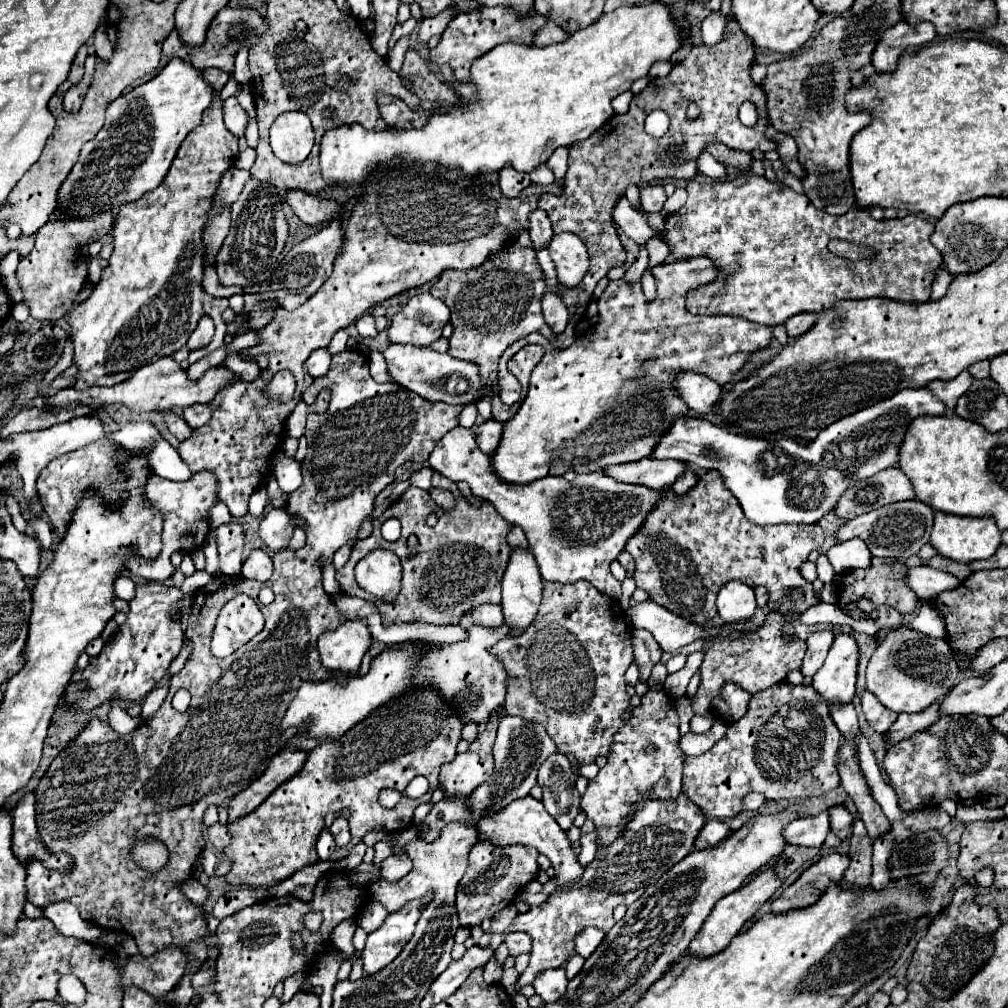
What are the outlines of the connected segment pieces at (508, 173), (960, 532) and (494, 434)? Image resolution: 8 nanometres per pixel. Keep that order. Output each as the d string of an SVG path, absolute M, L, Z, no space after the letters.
M511 165L509 167L503 167L499 171L499 175L501 175L501 191L507 197L517 197L531 183L529 175L521 175L519 171L513 171Z
M935 513L931 545L947 559L971 563L977 559L989 559L997 551L1001 545L1001 531L997 529L993 517L959 517L951 513Z
M489 419L489 421L485 421L483 425L477 427L475 439L477 439L477 445L483 453L493 455L495 449L499 447L501 435L503 435L503 423L497 423L495 419Z

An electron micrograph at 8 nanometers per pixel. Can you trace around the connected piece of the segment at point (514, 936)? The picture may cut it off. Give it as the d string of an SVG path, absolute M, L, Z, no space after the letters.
M509 933L505 937L505 943L509 947L511 957L517 957L521 953L529 953L531 951L531 937L527 933Z

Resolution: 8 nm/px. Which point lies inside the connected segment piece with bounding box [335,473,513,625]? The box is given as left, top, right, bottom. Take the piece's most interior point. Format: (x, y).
(459, 563)

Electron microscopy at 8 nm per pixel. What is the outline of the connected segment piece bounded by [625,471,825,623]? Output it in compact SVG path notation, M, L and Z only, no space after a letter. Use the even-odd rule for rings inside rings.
M707 471L705 475L701 475L699 483L693 489L689 489L685 495L675 495L671 487L661 489L659 493L661 499L655 503L653 511L645 517L641 529L625 545L625 551L631 553L637 563L635 569L637 587L649 591L651 599L657 605L667 607L671 611L693 611L693 621L697 619L697 623L701 617L709 617L711 621L717 615L717 605L715 605L717 593L731 579L739 579L751 587L757 585L767 587L769 592L767 605L777 605L779 613L793 613L793 611L803 613L811 605L819 603L813 593L813 585L805 581L799 573L799 565L807 561L807 555L813 549L819 549L825 541L823 529L819 525L801 523L801 525L761 527L747 521L741 511L741 505L737 503L733 493L721 483L721 475L717 475L717 471ZM793 587L803 591L803 599L791 602L786 599L787 591L791 591Z

